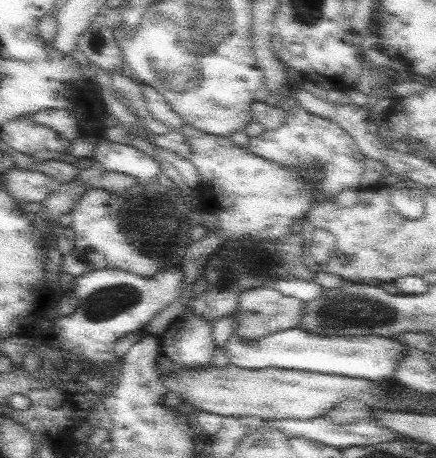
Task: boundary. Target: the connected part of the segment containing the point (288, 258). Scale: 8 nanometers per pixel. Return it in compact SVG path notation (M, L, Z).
M298 228L291 231L283 239L254 239L254 237L248 237L247 239L226 241L220 247L220 250L206 261L203 277L207 278L207 291L192 301L192 311L197 314L197 317L202 317L207 321L219 321L236 311L239 297L249 292L249 289L257 289L257 287L268 286L269 284L274 285L274 281L280 279L313 280L316 273L306 268L303 252L303 236Z

